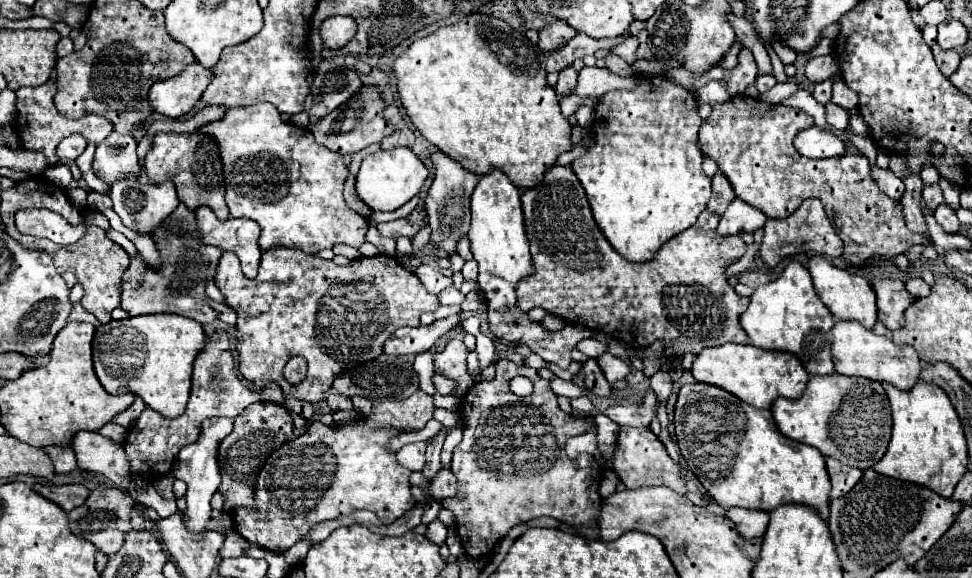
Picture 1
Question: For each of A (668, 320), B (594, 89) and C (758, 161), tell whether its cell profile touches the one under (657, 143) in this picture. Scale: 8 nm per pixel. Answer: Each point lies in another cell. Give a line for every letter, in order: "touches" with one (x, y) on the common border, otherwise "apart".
A: touches (605, 236)
B: touches (620, 89)
C: touches (698, 139)

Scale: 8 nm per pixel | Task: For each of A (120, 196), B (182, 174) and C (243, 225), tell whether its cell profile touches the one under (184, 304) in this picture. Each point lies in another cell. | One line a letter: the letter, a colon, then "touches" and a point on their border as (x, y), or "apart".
A: touches (165, 219)
B: touches (187, 206)
C: touches (200, 235)

